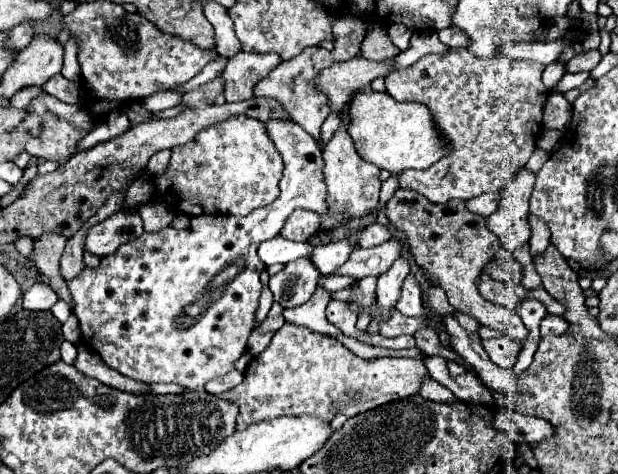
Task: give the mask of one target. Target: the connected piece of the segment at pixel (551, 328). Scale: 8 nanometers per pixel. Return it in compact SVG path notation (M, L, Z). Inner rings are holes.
M548 314L540 324L540 334L542 336L564 336L568 334L568 322L560 316Z

